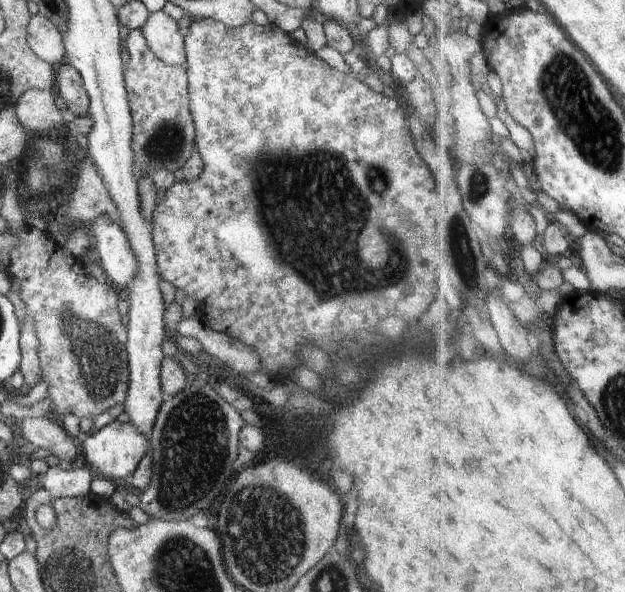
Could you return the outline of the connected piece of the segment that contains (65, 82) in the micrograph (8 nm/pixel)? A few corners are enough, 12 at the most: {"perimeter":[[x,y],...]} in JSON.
{"perimeter":[[68,62],[56,68],[58,94],[76,117],[88,115],[89,96]]}

